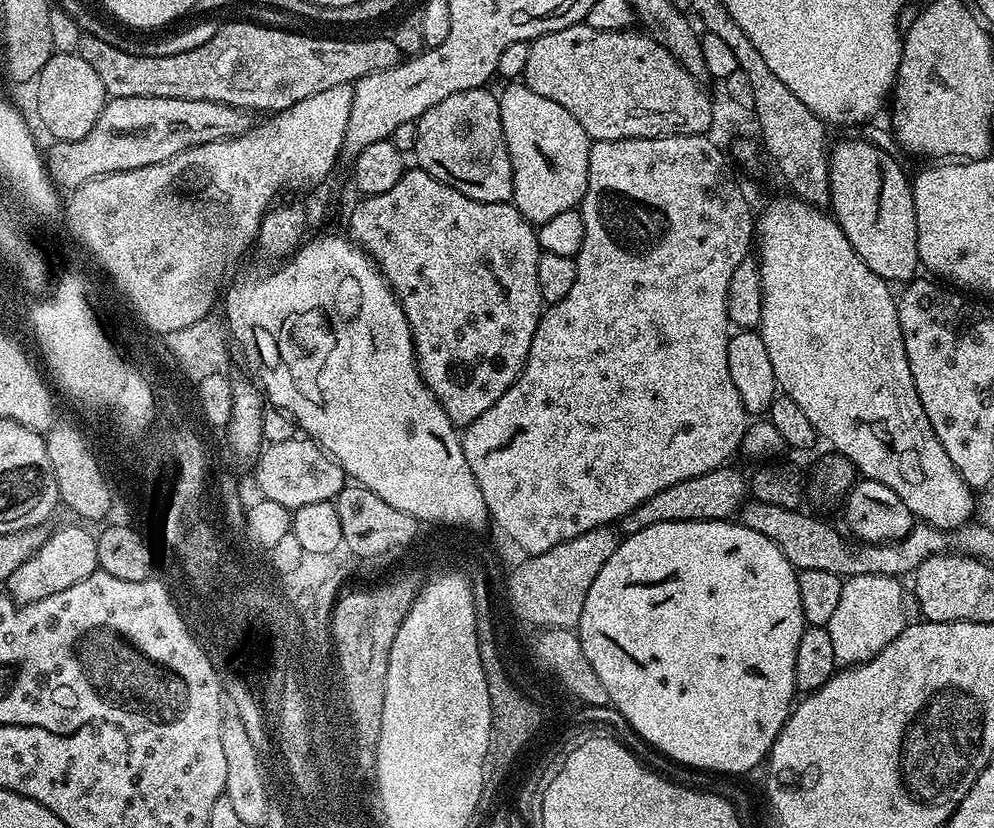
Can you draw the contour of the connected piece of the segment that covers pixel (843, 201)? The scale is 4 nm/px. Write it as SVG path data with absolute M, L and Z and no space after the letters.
M868 140L833 143L828 158L830 212L846 234L850 246L884 280L907 282L921 271L918 222L910 176L888 152Z

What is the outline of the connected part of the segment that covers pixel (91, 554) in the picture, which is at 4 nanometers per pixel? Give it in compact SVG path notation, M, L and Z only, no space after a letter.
M72 524L69 528L60 528L57 532L49 531L44 537L42 546L6 582L6 591L17 605L29 604L42 598L50 598L50 594L58 594L58 590L66 590L74 586L74 582L82 582L98 568L98 550L96 536L86 529Z

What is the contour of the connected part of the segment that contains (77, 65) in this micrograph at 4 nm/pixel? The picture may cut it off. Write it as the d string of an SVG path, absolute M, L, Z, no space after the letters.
M76 52L53 54L36 77L34 87L36 112L53 141L86 138L94 122L98 122L106 103L102 78L98 78L94 66L90 66L90 62L83 60Z

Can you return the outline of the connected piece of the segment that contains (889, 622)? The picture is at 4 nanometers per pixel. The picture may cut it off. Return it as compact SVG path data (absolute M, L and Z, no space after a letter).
M850 576L844 580L842 599L826 626L834 645L837 665L865 664L902 634L906 619L904 592L900 584L901 581L894 576Z

